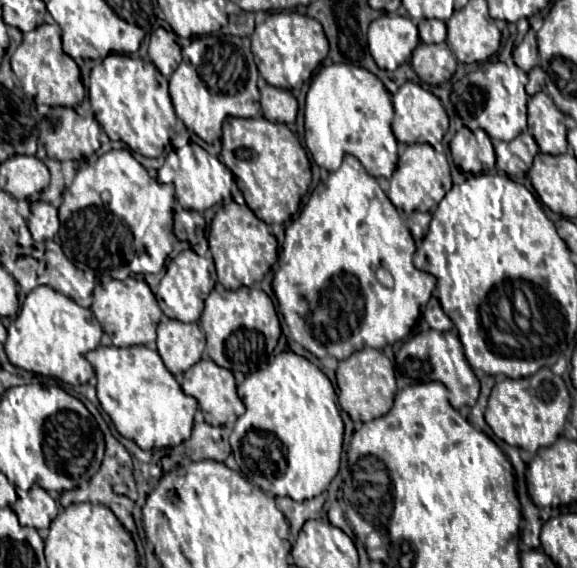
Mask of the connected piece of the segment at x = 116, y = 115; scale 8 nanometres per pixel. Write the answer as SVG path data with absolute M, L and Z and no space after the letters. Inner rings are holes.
M110 54L102 60L102 68L92 68L88 92L96 120L110 140L122 140L130 150L146 158L158 158L171 143L172 124L176 124L178 118L169 95L168 80L154 64L140 58L134 60L126 54Z

